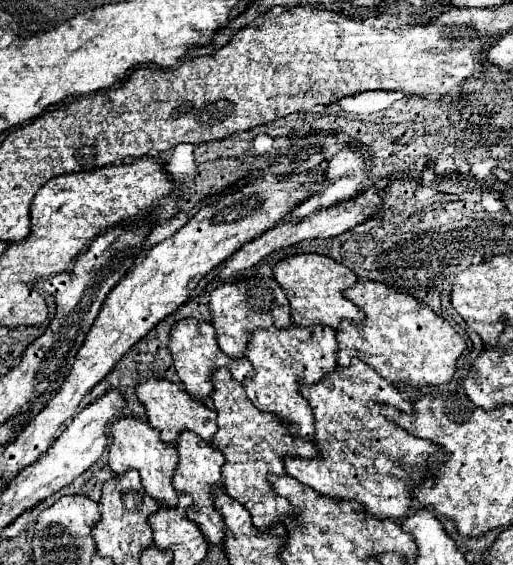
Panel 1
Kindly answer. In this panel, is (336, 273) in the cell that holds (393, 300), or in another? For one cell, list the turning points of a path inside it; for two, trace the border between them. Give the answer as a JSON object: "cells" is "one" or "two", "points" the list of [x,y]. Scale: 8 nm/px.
{"cells":"two","points":[[335,329],[345,319],[357,325],[364,321],[362,310],[343,295],[344,290],[351,288],[357,282],[357,279]]}

